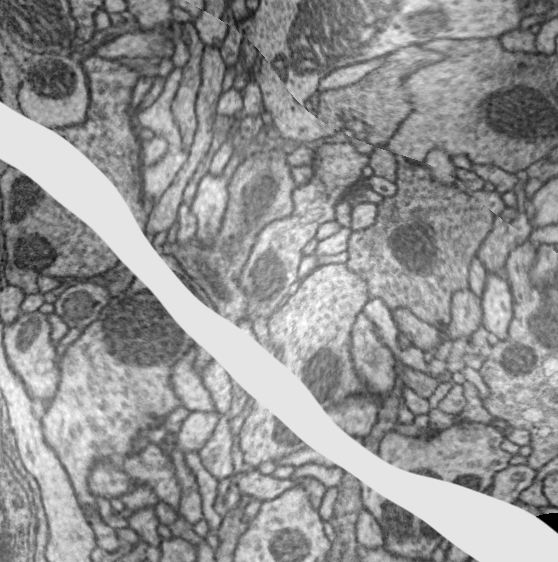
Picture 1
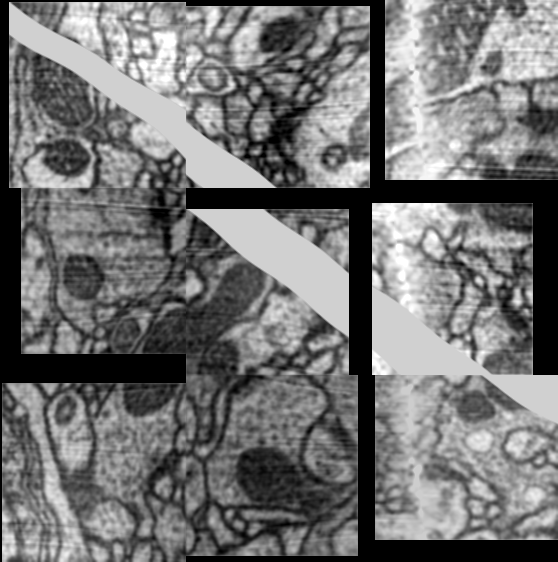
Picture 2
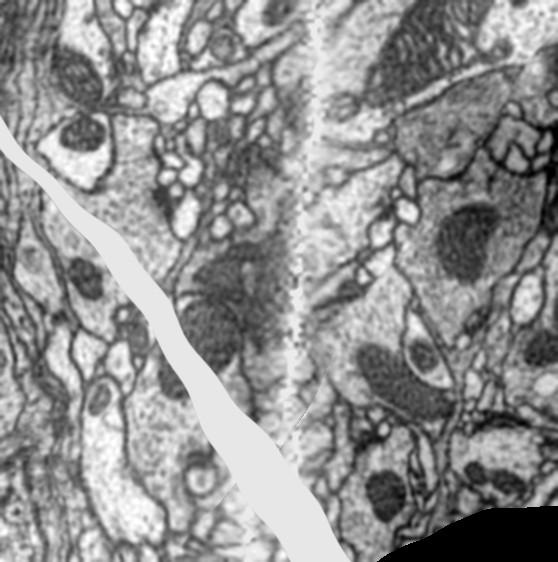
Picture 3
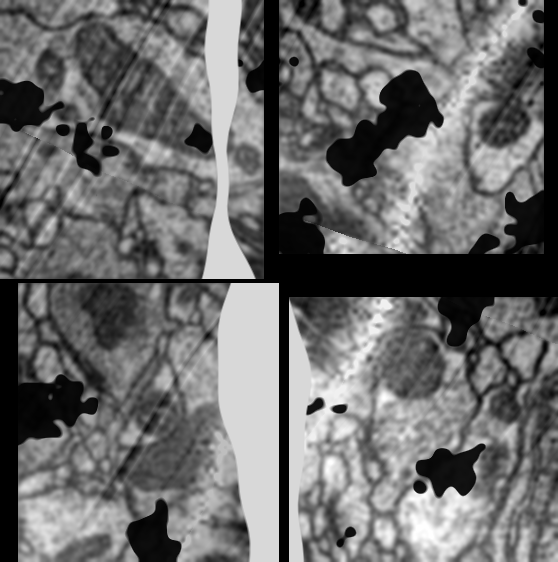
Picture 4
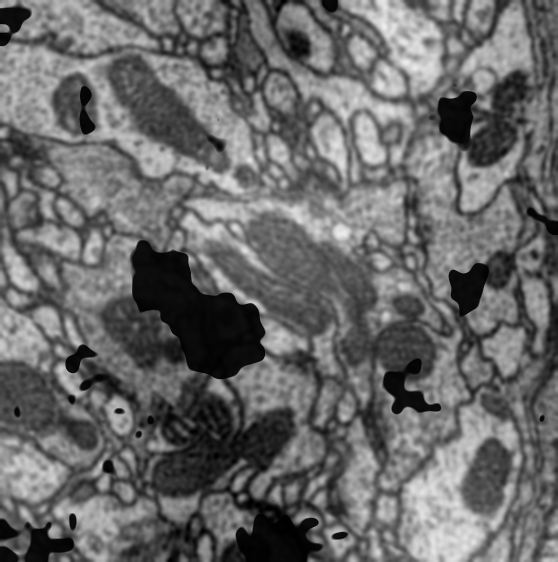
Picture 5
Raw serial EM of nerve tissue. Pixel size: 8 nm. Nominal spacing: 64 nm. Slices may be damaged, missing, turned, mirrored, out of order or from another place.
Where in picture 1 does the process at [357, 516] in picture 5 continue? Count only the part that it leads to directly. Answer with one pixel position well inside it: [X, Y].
[155, 469]

